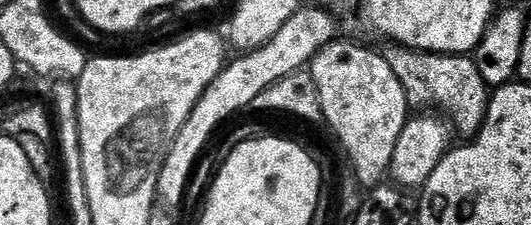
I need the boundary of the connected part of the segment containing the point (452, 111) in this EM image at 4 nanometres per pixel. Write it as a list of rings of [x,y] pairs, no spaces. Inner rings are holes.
[[[390,44],[385,48],[387,50],[383,49],[381,56],[390,65],[392,72],[396,72],[396,80],[400,80],[400,88],[404,88],[407,103],[411,107],[422,106],[418,108],[443,110],[438,112],[445,115],[449,125],[457,133],[459,130],[463,134],[463,139],[470,140],[477,135],[482,127],[482,121],[486,119],[491,91],[482,78],[482,73],[476,68],[473,57],[460,54],[433,54],[427,50],[413,50],[397,44]]]

